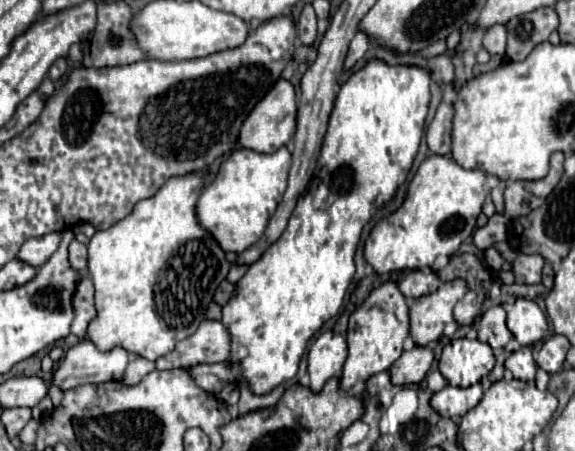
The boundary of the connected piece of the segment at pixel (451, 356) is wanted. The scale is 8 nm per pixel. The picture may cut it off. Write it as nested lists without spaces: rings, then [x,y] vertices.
[[[458,338],[444,346],[438,368],[450,386],[468,388],[494,368],[492,348],[480,340]]]

